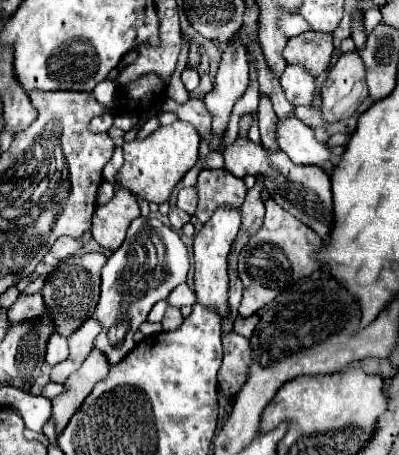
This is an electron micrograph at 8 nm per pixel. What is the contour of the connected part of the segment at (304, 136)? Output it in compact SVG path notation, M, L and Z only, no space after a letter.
M295 116L277 118L275 122L275 140L279 148L295 164L323 164L331 152L325 144L315 140L315 134Z

